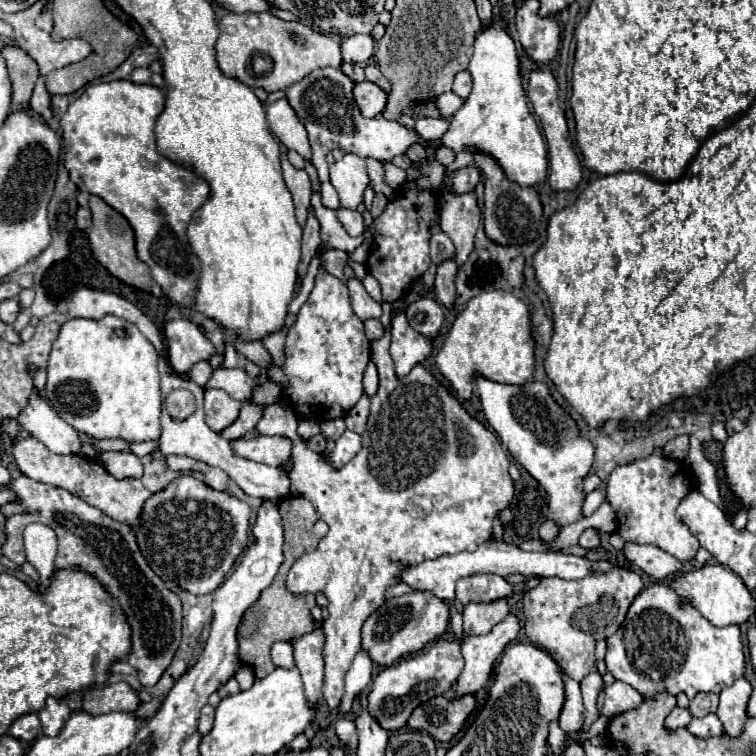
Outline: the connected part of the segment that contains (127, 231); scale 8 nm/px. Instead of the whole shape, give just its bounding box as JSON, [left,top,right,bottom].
[88,196,160,296]

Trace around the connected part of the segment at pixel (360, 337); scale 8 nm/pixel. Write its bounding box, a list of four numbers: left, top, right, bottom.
[282,266,370,420]

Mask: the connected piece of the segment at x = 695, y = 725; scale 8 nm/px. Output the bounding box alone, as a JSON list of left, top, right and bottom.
[688,714,724,738]

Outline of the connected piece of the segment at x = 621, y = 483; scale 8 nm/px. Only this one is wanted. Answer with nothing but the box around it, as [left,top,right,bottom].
[606,456,698,562]

